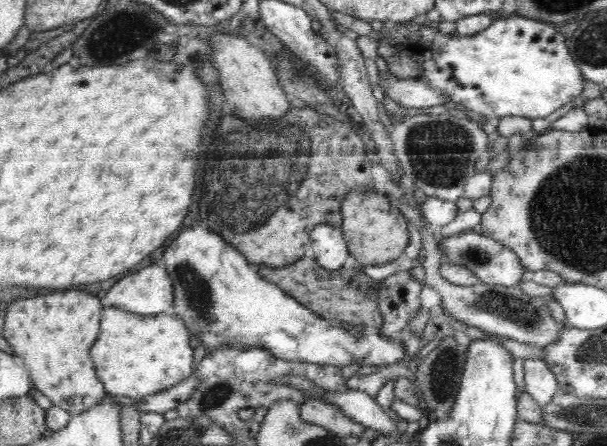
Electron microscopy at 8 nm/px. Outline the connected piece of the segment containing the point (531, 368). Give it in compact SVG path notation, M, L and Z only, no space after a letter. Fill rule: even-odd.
M525 359L523 363L525 390L540 405L547 404L558 392L553 371L541 359Z

